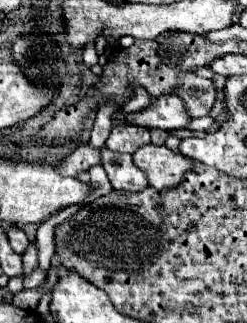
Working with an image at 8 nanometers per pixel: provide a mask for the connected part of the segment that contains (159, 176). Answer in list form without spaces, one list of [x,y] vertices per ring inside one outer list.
[[[151,143],[133,153],[133,161],[147,173],[149,185],[157,189],[175,187],[181,181],[183,173],[195,167],[195,161],[191,157],[173,153],[167,147],[157,147]]]

